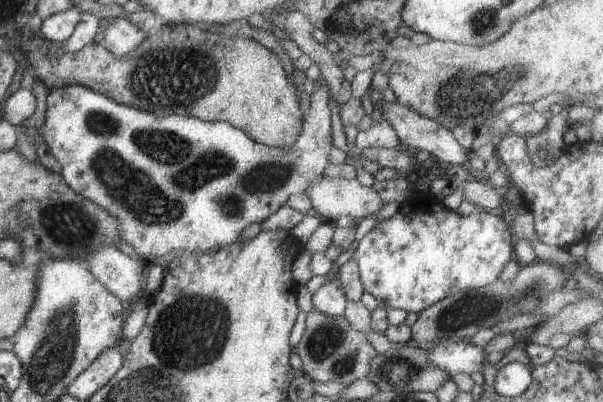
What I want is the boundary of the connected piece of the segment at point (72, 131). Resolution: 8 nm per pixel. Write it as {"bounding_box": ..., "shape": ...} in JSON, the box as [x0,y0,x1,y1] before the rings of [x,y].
{"bounding_box":[41,85,332,262],"shape":[[[64,85],[64,87],[53,87],[48,89],[46,99],[46,113],[45,121],[42,125],[41,132],[44,138],[47,151],[60,163],[60,175],[66,181],[66,185],[88,199],[93,201],[96,205],[100,205],[102,209],[110,212],[110,215],[116,219],[118,223],[118,233],[126,243],[131,245],[139,255],[142,261],[146,262],[149,258],[162,257],[166,253],[173,251],[186,251],[186,252],[202,252],[202,251],[216,251],[221,246],[229,246],[231,243],[236,242],[240,233],[249,225],[254,223],[262,223],[268,219],[270,215],[274,215],[278,209],[287,205],[288,199],[291,195],[298,195],[300,192],[308,191],[308,187],[312,185],[312,181],[316,177],[324,175],[326,165],[328,165],[328,155],[332,151],[332,129],[330,128],[330,93],[329,87],[326,85],[316,85],[314,92],[310,95],[311,105],[306,111],[304,116],[306,118],[303,123],[303,129],[298,136],[298,139],[287,148],[275,148],[261,143],[252,141],[244,131],[230,125],[229,123],[207,122],[196,117],[180,117],[180,115],[168,115],[168,117],[158,117],[154,113],[146,113],[140,109],[134,109],[134,106],[122,105],[116,103],[108,97],[104,97],[101,93],[96,93],[94,90],[86,87],[85,85]]]}

